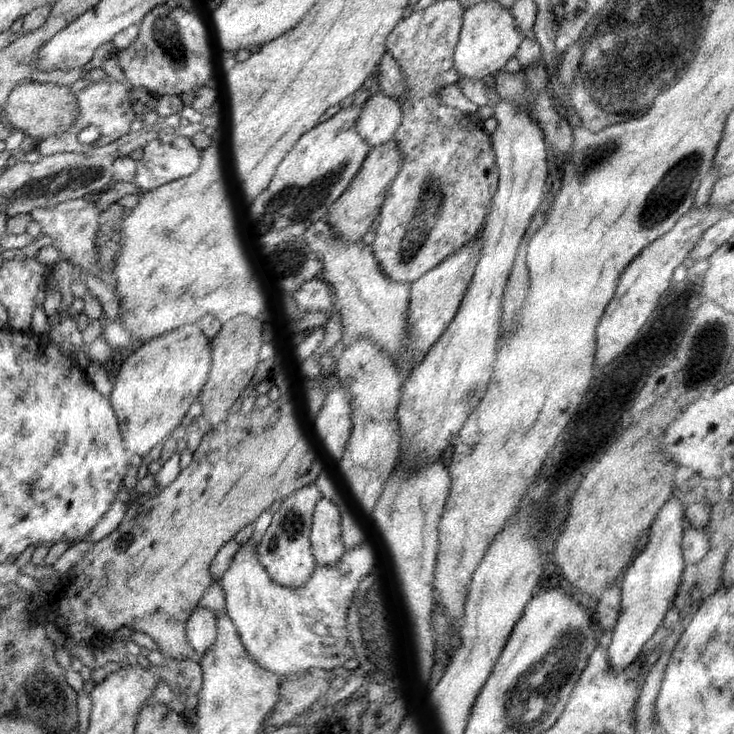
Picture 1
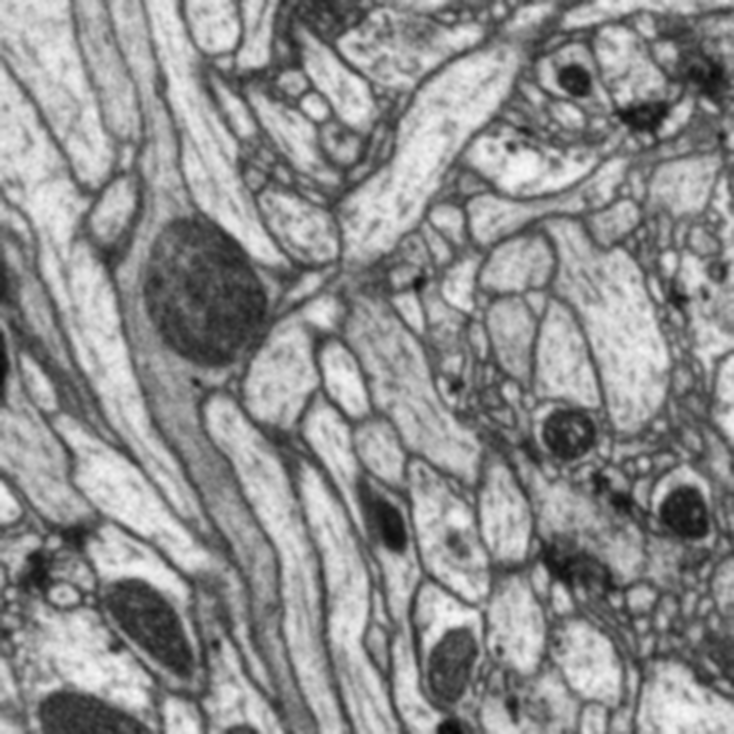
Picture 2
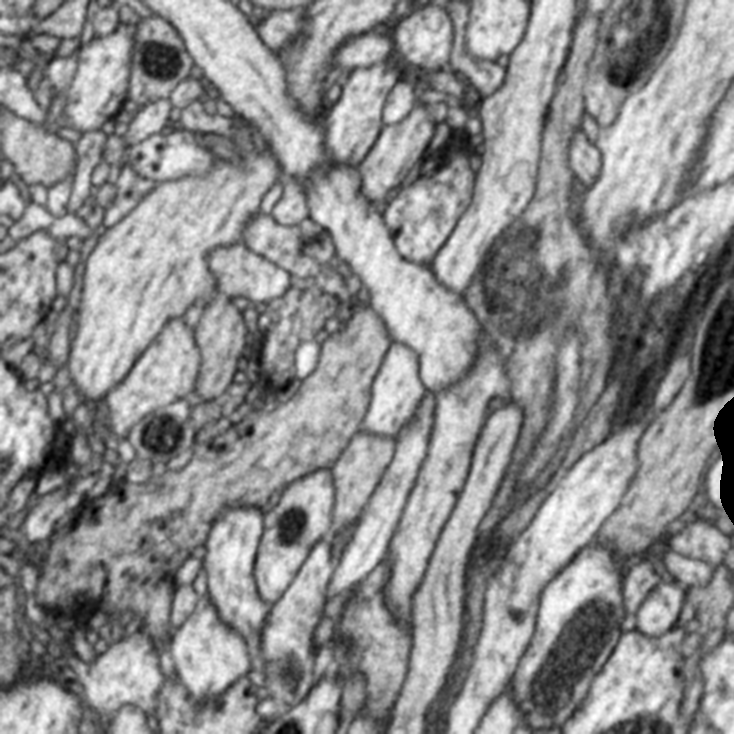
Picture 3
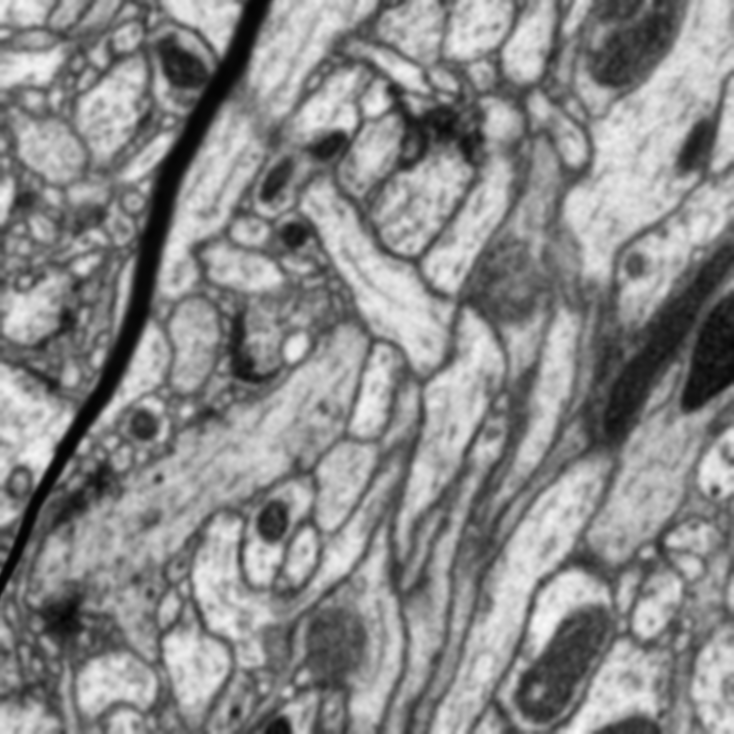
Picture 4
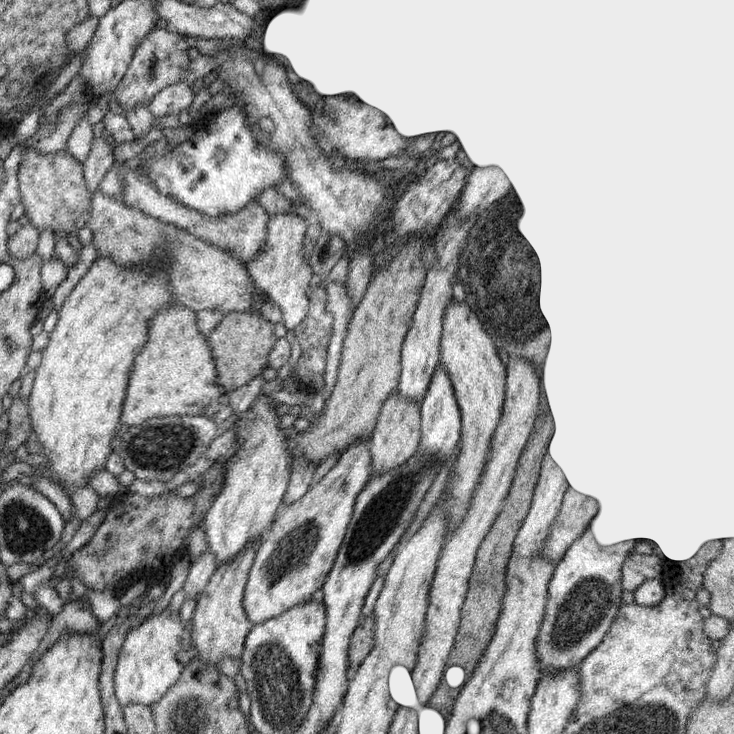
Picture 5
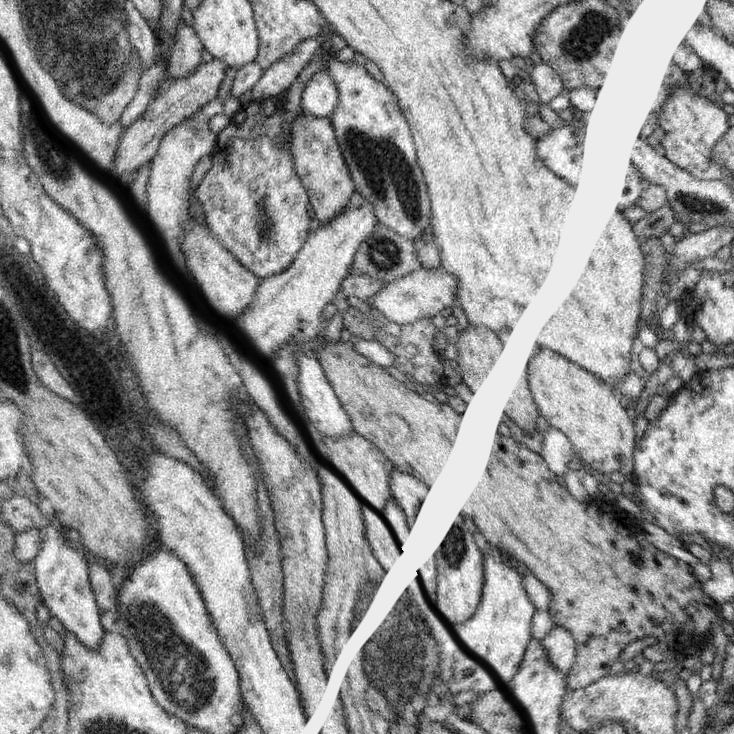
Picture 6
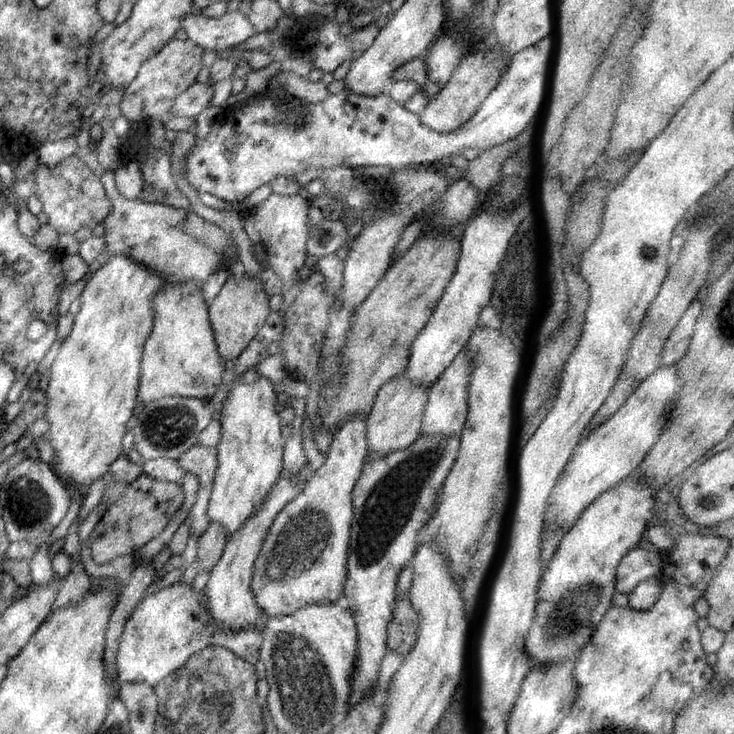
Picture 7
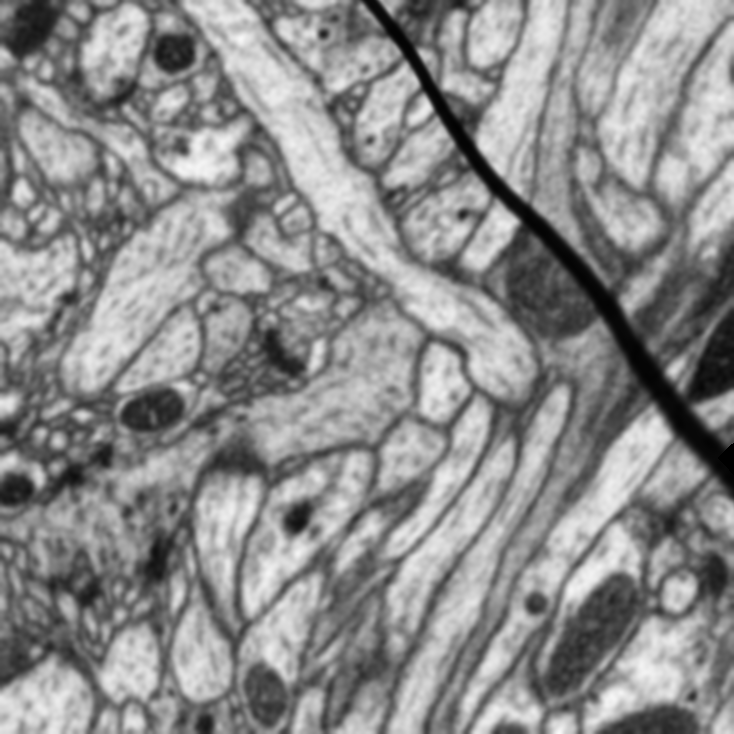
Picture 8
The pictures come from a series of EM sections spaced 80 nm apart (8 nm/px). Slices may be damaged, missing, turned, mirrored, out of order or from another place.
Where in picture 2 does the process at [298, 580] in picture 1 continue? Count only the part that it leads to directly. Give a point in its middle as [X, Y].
[445, 530]

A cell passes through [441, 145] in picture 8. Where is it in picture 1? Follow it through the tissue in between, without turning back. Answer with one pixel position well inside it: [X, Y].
[353, 213]

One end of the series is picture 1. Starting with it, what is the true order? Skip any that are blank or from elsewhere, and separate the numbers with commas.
1, 6, 4, 3, 8, 2, 5, 7

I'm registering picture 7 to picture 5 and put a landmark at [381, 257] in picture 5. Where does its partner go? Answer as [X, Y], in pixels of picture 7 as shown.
[395, 259]

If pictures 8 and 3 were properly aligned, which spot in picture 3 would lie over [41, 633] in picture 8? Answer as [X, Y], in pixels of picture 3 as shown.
[33, 645]

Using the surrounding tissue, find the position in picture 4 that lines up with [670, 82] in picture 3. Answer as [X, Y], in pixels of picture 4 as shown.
[665, 80]

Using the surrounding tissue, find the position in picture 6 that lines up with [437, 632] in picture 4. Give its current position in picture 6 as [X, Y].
[288, 608]

